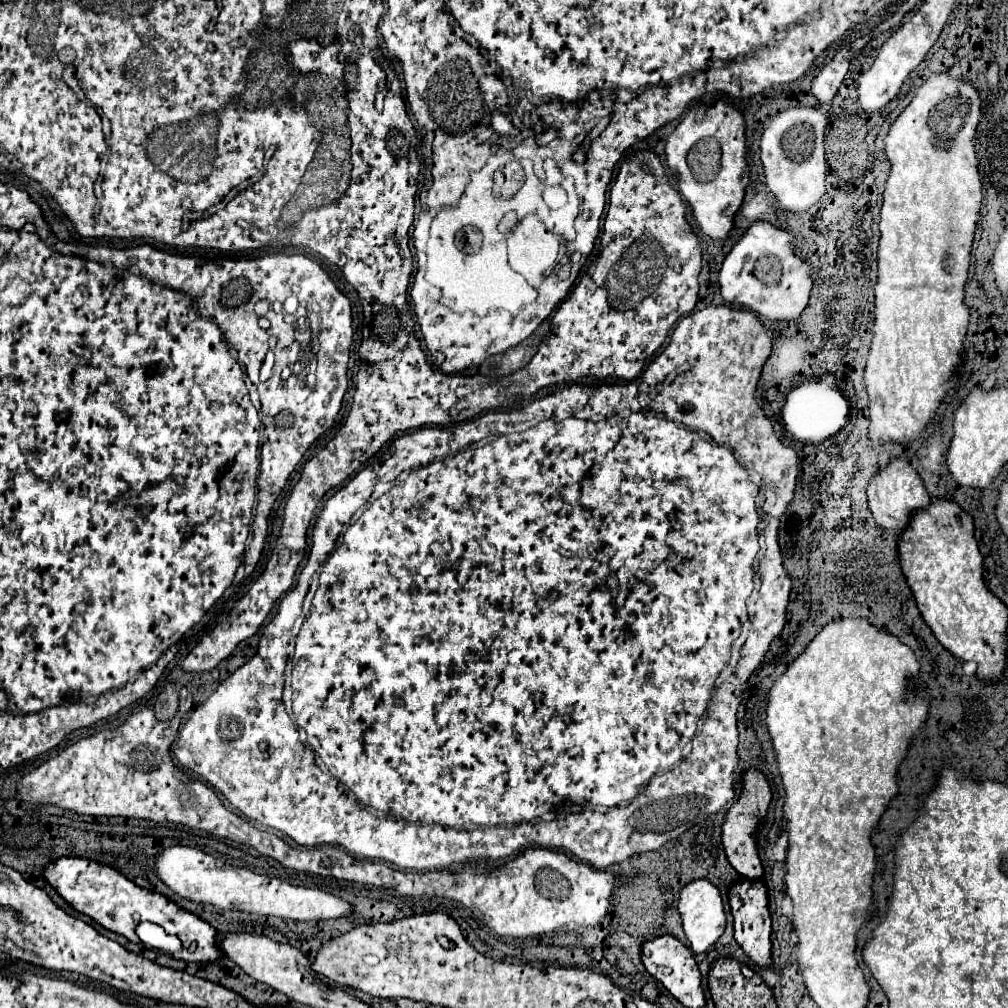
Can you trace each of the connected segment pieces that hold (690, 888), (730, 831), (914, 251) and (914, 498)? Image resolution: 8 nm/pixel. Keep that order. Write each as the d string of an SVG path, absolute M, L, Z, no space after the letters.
M695 879L689 881L681 893L679 893L679 915L683 921L683 931L687 935L687 941L691 945L693 953L703 953L715 945L715 941L725 931L725 913L723 913L723 901L719 895L719 889L709 883L707 879Z
M747 769L743 773L743 783L741 783L741 795L739 799L731 805L731 809L725 813L725 821L721 827L721 841L725 855L733 869L745 877L745 879L759 879L763 875L761 859L757 855L757 841L755 841L755 831L757 825L765 819L767 807L771 803L771 789L765 779L765 775L759 769Z
M937 73L931 75L915 93L913 101L905 107L905 111L895 119L891 125L887 137L885 137L885 153L887 159L891 161L891 173L885 183L883 191L883 207L881 207L881 221L879 221L879 263L877 263L877 283L875 283L875 323L873 323L873 341L871 349L867 355L867 367L865 367L865 389L869 395L869 437L875 443L885 443L885 441L897 441L897 443L907 443L913 441L929 423L937 407L941 405L943 397L947 391L955 385L951 381L957 365L961 363L961 353L963 353L963 339L967 333L967 323L969 323L969 309L963 303L963 285L967 281L967 269L969 269L969 259L971 259L971 243L973 243L973 233L975 233L975 223L979 217L983 193L981 193L981 181L977 173L977 157L975 157L975 129L981 117L981 99L975 91L975 87L967 81L955 81L949 73Z
M893 459L885 469L879 469L871 477L869 487L867 487L867 499L869 499L869 509L871 509L877 525L885 527L889 531L895 531L897 535L907 527L913 511L929 505L929 493L923 487L919 473L905 459Z

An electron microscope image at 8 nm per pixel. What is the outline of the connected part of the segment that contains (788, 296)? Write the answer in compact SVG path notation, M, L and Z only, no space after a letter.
M755 221L741 235L741 239L733 245L723 261L723 267L719 271L721 297L771 321L797 319L809 303L813 279L809 271L809 261L797 257L793 247L793 235L789 243L787 231L767 221Z

